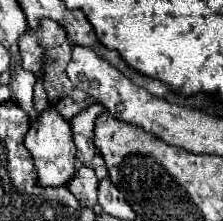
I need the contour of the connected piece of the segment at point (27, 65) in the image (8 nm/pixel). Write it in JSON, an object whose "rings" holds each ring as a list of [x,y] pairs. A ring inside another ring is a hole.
{"rings":[[[47,19],[43,21],[43,25],[39,25],[39,29],[27,29],[27,33],[23,33],[23,37],[19,39],[19,51],[23,57],[23,69],[33,71],[35,75],[43,71],[43,81],[45,81],[45,91],[49,95],[49,101],[57,105],[57,111],[65,119],[71,119],[73,115],[77,115],[81,107],[93,103],[93,99],[81,89],[77,89],[65,75],[65,67],[71,61],[71,43],[67,41],[67,33],[63,33],[63,27],[57,21]],[[43,59],[45,59],[45,65],[41,67]]]}

